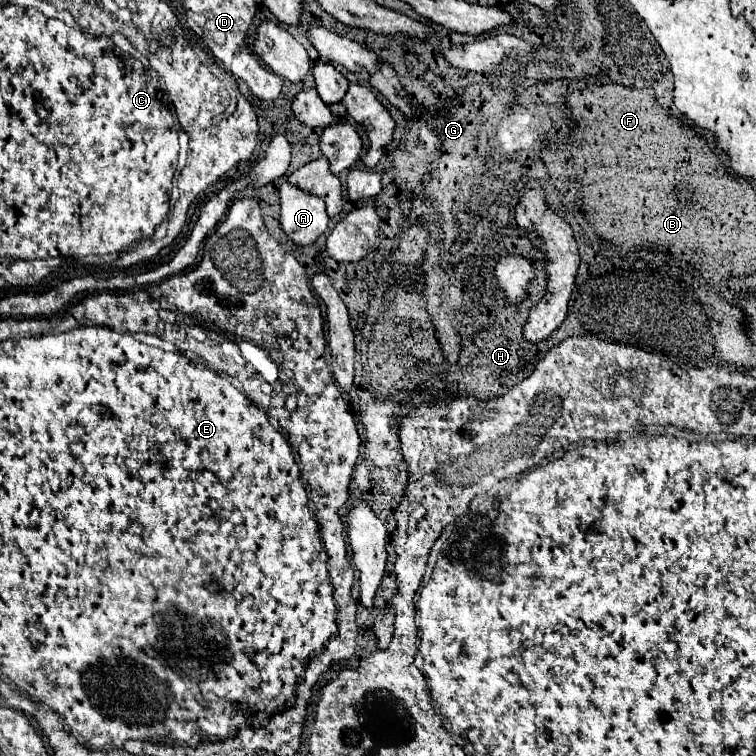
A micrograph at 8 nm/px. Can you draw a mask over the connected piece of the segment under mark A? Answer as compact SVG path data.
M288 181L280 185L280 227L296 245L312 245L328 227L324 201Z

